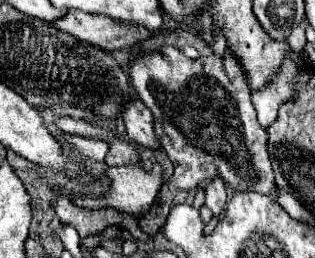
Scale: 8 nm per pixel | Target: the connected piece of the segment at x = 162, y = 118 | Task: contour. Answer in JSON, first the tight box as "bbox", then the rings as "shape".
{"bbox":[128,46,276,236],"shape":[[[162,46],[158,52],[132,58],[128,72],[140,100],[154,114],[154,128],[162,148],[176,166],[172,182],[166,190],[160,190],[152,208],[140,218],[142,232],[154,236],[164,226],[178,190],[196,190],[214,176],[224,178],[228,186],[238,190],[274,194],[276,182],[268,158],[268,136],[256,120],[244,72],[230,52],[192,60],[174,46]]]}

